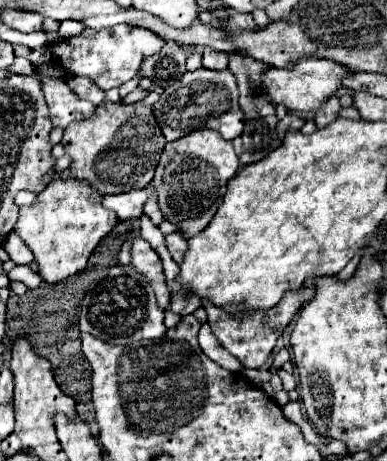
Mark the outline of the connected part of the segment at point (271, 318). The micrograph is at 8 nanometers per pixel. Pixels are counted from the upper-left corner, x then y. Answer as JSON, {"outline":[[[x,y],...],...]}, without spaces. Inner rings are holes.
{"outline":[[[307,286],[307,288],[297,290],[297,292],[287,292],[287,294],[283,296],[283,300],[281,300],[275,308],[271,308],[269,312],[251,312],[251,314],[245,316],[243,320],[231,318],[231,314],[223,312],[221,308],[217,308],[217,306],[211,304],[211,302],[203,302],[203,308],[205,308],[207,316],[209,316],[207,322],[209,322],[209,326],[211,326],[211,332],[213,332],[213,336],[221,342],[221,346],[223,346],[229,354],[233,354],[233,356],[241,362],[243,368],[261,368],[261,366],[267,362],[271,350],[275,348],[277,338],[283,334],[283,330],[285,330],[287,324],[293,320],[293,316],[297,314],[297,310],[303,306],[305,300],[309,300],[309,298],[313,298],[313,296],[315,296],[315,288],[313,288],[313,286]]]}

